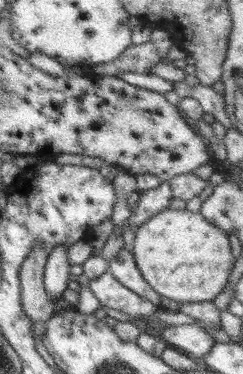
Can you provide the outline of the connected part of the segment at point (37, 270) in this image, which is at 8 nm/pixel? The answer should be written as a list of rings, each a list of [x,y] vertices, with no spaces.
[[[35,245],[19,269],[21,285],[21,310],[30,320],[49,320],[54,315],[54,304],[47,298],[44,287],[44,268],[48,252]]]

